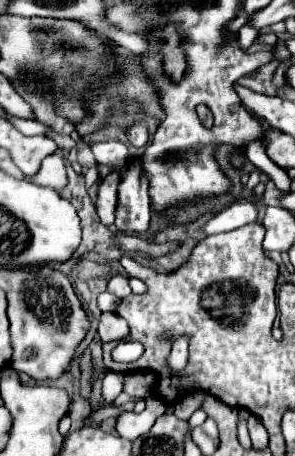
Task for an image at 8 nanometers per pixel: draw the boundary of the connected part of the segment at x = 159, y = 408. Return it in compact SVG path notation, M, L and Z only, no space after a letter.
M149 396L147 398L147 408L141 414L125 412L123 416L117 418L117 432L127 440L135 440L135 438L147 434L147 430L151 430L155 420L161 414L165 414L165 410L167 410L165 402L159 402L159 398Z

